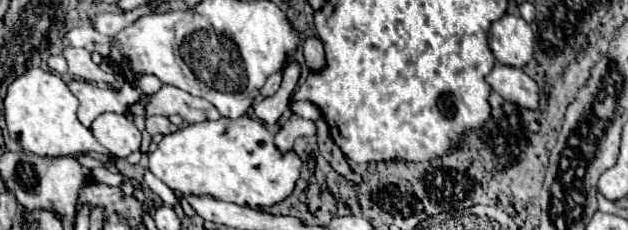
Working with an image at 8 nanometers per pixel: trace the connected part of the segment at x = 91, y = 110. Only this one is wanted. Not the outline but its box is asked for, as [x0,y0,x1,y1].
[68,80,140,128]

